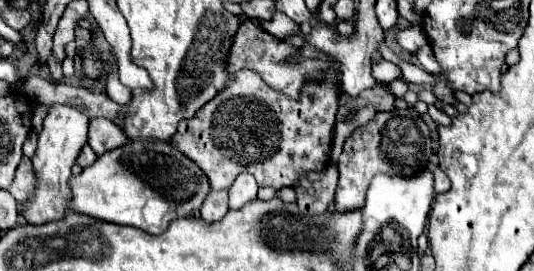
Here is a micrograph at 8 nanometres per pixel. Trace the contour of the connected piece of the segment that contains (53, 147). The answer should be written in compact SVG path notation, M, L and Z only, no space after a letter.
M52 105L50 113L44 119L44 129L38 135L38 151L32 157L32 167L36 175L36 189L32 203L24 207L24 219L28 225L48 223L52 219L62 219L68 211L68 179L70 169L76 163L80 149L88 139L88 123L90 119L82 113L80 107L74 105Z

